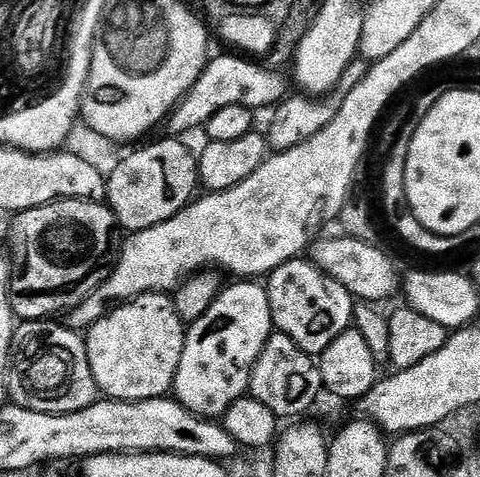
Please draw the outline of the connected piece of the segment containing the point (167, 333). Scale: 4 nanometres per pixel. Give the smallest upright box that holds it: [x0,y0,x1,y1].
[84,294,186,402]

